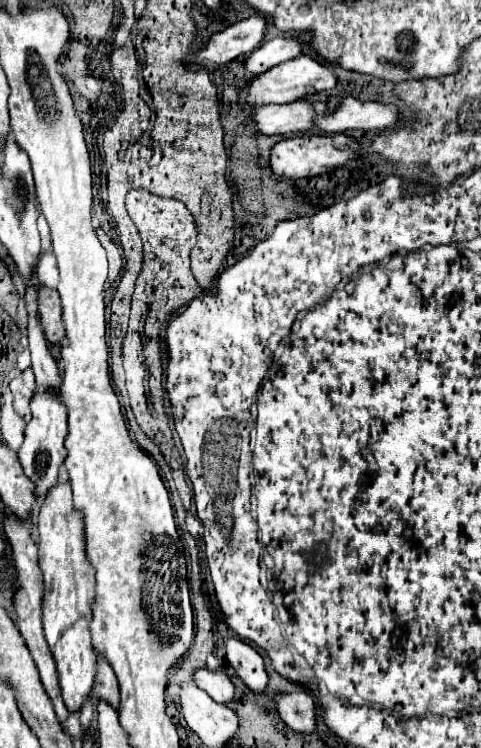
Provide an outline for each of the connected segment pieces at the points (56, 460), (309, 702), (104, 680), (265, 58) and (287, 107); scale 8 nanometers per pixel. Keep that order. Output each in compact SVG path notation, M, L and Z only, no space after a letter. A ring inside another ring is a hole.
M37 392L31 400L31 422L25 428L25 440L21 448L17 450L19 462L23 466L25 476L35 484L35 496L45 498L47 492L57 482L59 466L65 462L67 450L65 450L65 436L67 436L67 408L63 406L61 398L49 396L47 392Z
M279 692L275 706L281 720L295 732L315 730L315 700L305 692Z
M97 654L97 674L93 694L97 694L99 698L107 698L107 702L111 702L113 706L119 704L119 686L115 682L115 674L101 654Z
M273 38L261 44L259 48L255 48L249 56L245 56L243 66L249 74L259 76L269 68L299 56L301 50L303 50L303 44L299 42L299 38Z
M297 100L289 104L267 104L251 114L251 122L255 124L255 130L263 136L305 132L311 130L311 106Z

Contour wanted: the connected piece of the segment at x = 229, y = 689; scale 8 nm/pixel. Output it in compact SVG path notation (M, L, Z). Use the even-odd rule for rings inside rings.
M197 668L193 672L195 684L205 690L215 702L227 704L235 696L235 686L225 674L225 670L209 670L209 668Z

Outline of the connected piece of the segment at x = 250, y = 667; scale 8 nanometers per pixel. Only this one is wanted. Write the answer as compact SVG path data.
M229 638L225 644L225 656L245 686L249 686L253 692L265 690L269 678L263 668L263 658L257 654L257 650L237 638Z

